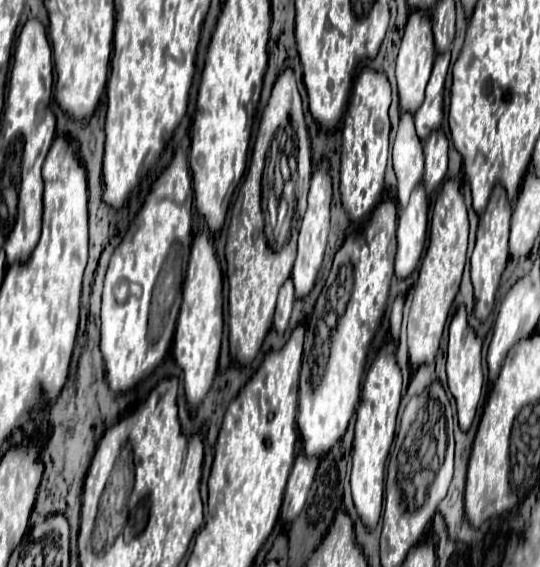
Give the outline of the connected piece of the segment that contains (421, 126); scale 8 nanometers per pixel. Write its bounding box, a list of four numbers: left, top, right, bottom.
[414,50,450,142]

